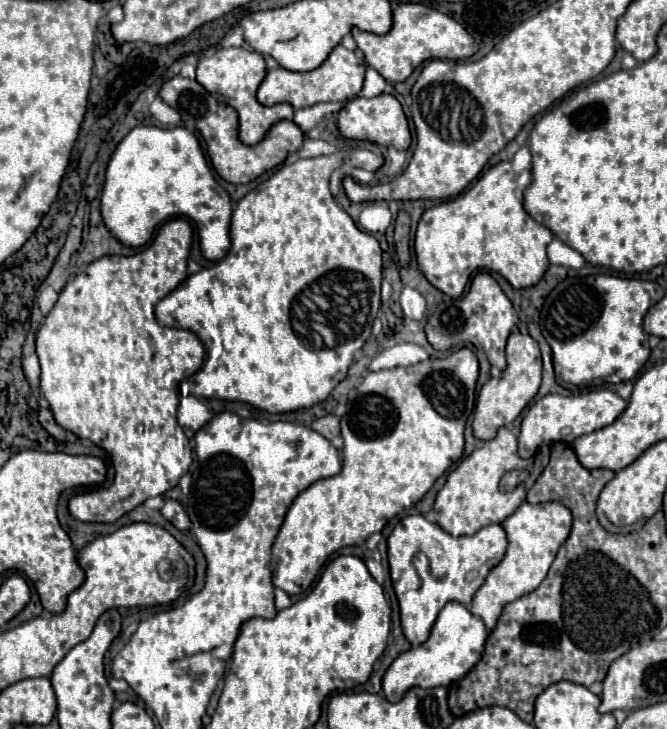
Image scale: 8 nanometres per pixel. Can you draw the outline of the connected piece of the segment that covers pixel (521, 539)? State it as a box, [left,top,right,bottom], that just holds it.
[470,502,572,630]

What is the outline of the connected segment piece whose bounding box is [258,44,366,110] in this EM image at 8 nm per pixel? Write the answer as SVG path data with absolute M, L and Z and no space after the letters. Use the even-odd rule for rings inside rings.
M338 44L330 52L330 56L324 60L324 64L318 66L316 70L310 70L310 72L290 72L286 68L268 70L264 82L258 88L258 102L264 106L288 102L294 110L300 110L306 106L314 106L318 102L350 100L360 94L362 84L364 84L364 72L366 72L364 60L356 52L346 50L344 46Z

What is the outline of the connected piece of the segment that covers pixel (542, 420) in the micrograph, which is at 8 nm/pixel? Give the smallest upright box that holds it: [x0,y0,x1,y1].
[518,390,626,458]

